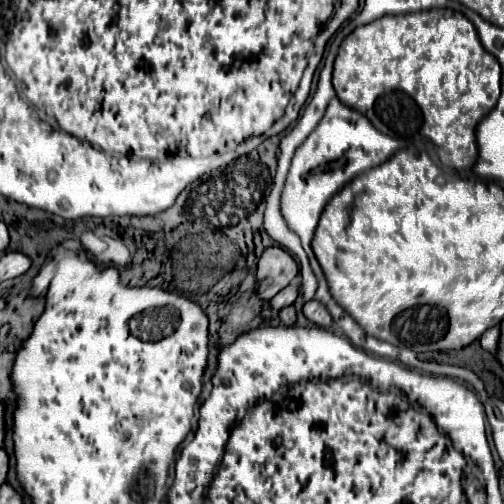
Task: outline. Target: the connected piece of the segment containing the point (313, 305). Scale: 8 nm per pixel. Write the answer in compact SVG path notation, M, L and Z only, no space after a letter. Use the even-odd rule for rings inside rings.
M308 300L308 302L304 304L304 316L306 316L310 322L318 324L318 326L330 326L330 322L332 322L326 306L324 306L322 302L318 302L318 300Z

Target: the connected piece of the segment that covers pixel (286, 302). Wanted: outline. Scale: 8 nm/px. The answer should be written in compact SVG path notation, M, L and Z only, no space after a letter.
M292 282L292 284L288 284L288 288L282 288L282 290L270 300L270 304L272 304L274 310L280 310L280 308L284 308L284 306L290 306L290 304L296 300L296 296L298 296L298 284Z

